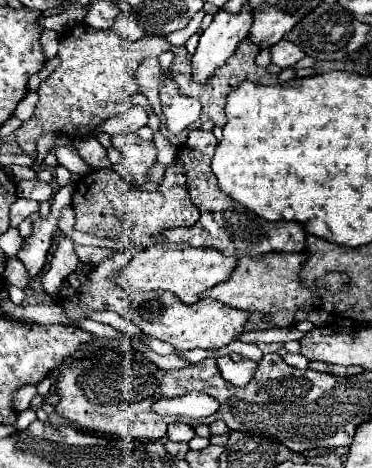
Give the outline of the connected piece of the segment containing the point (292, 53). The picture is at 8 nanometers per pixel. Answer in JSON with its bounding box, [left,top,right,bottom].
[272,41,306,67]

